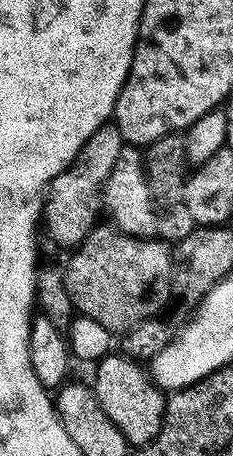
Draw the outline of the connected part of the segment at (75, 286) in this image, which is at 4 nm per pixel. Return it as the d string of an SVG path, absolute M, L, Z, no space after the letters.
M118 231L112 233L112 237L96 236L78 246L65 264L65 276L76 314L97 319L101 327L122 335L134 325L154 318L170 302L177 261L172 246L170 249L163 239L130 237Z

